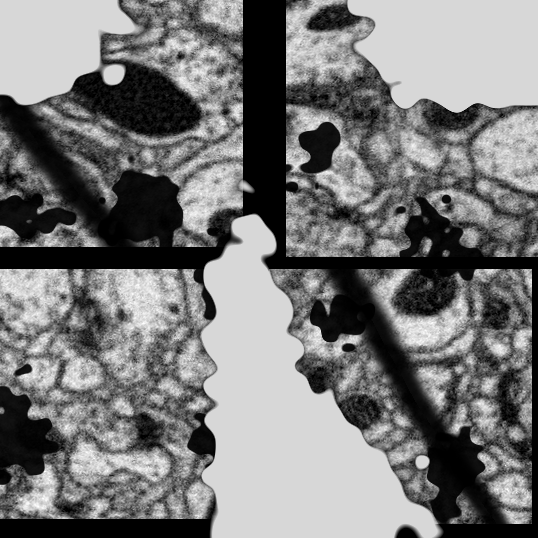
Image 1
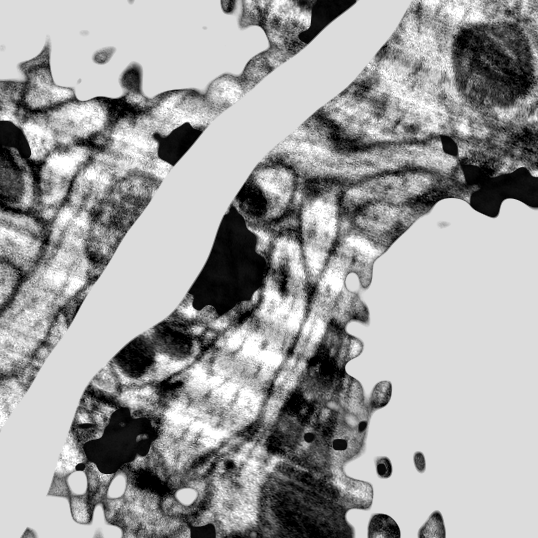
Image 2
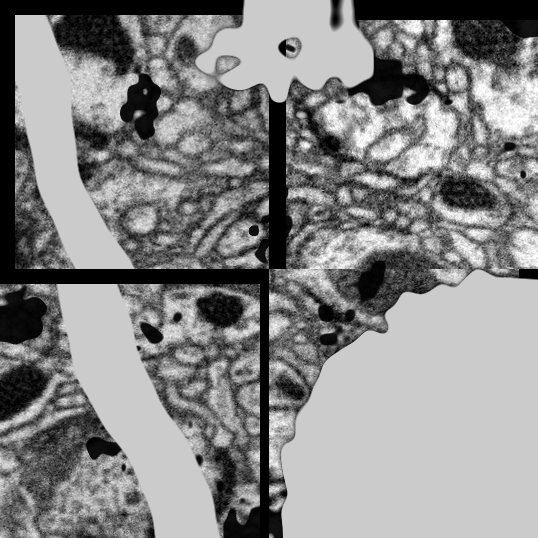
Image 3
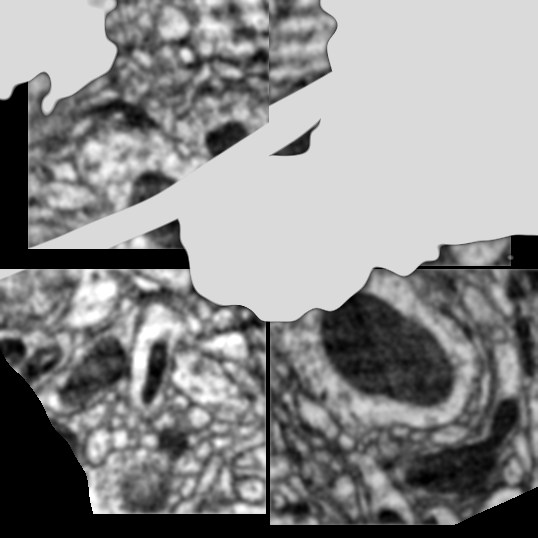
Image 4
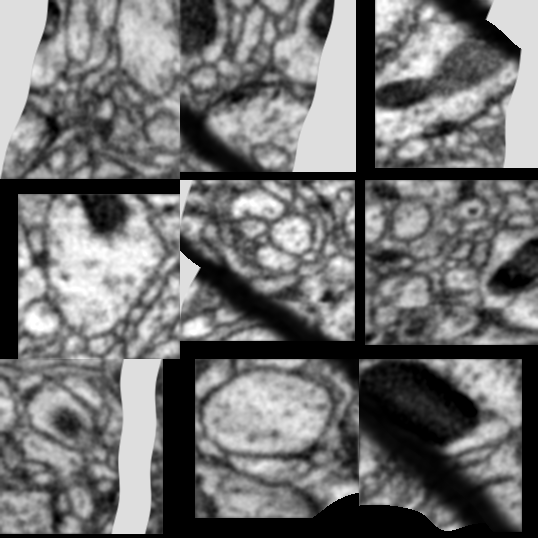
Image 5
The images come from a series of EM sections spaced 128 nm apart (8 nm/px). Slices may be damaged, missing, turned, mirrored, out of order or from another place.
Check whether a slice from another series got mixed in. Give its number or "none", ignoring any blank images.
2

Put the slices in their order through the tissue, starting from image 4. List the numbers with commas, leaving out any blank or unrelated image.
4, 3, 5, 1

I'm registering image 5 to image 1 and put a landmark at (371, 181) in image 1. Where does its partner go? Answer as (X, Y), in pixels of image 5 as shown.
(56, 441)

